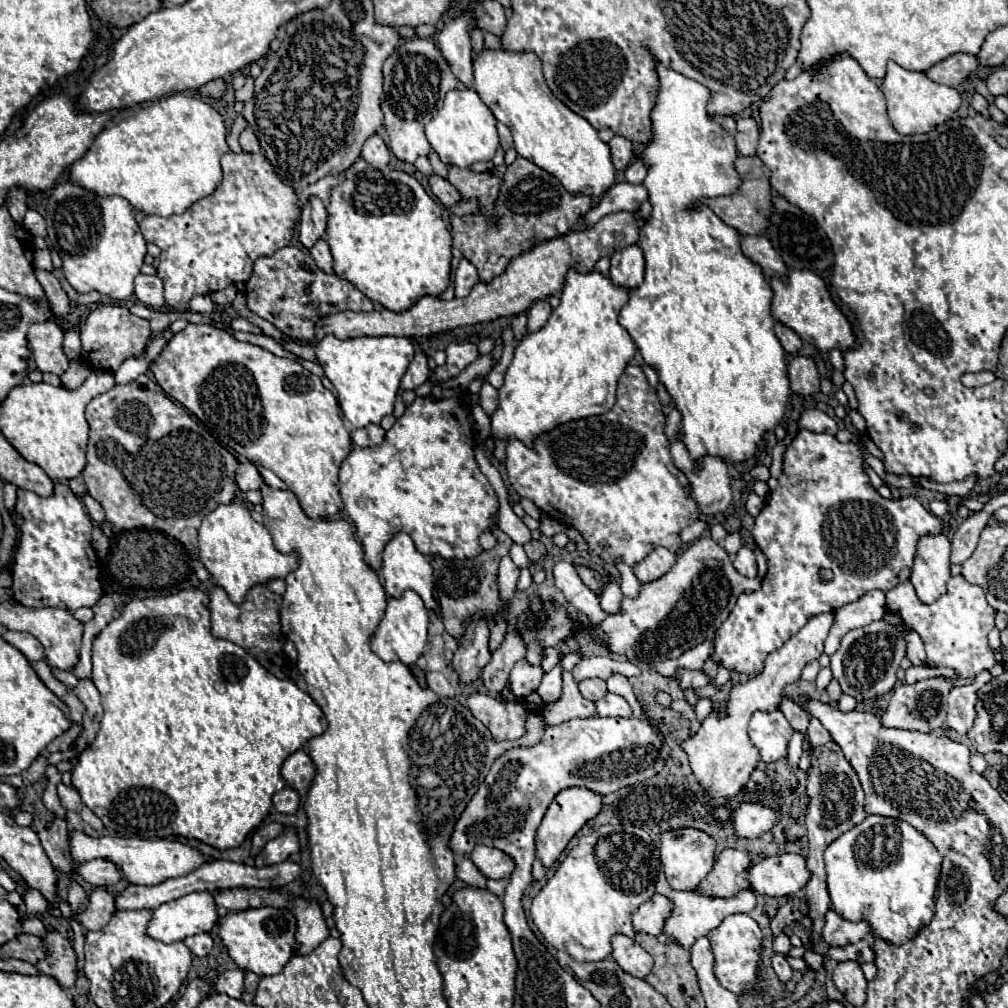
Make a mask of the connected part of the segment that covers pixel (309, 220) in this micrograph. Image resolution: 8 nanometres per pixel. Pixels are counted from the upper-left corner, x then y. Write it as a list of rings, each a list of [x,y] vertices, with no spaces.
[[[312,197],[308,205],[300,213],[300,223],[298,223],[298,239],[306,249],[312,249],[318,239],[326,235],[326,209],[320,203],[320,199]]]

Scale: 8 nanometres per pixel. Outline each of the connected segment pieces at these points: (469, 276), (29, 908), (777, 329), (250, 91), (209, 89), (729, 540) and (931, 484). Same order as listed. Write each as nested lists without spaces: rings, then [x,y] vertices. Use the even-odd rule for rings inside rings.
[[[462,259],[458,269],[456,269],[456,275],[454,275],[454,289],[456,289],[456,297],[468,297],[470,295],[470,289],[478,283],[478,273],[476,273],[476,267]]]
[[[28,889],[24,895],[24,905],[18,907],[18,911],[22,913],[44,913],[48,907],[48,901],[36,891],[36,889]]]
[[[776,323],[776,325],[774,325],[774,333],[776,333],[778,341],[782,343],[782,347],[784,347],[784,351],[786,351],[788,355],[796,355],[796,353],[802,349],[802,339],[800,339],[792,329],[784,327],[782,323]]]
[[[248,75],[248,77],[246,77],[246,85],[236,91],[236,101],[244,101],[244,103],[246,103],[252,95],[254,95],[254,77]]]
[[[216,79],[216,81],[210,81],[204,87],[200,87],[200,93],[210,95],[210,97],[222,97],[224,89],[226,89],[226,83],[222,79]]]
[[[730,533],[720,545],[724,547],[724,551],[726,551],[730,557],[734,557],[734,555],[738,553],[738,549],[742,547],[742,541],[740,541],[740,535],[738,535],[738,533]]]
[[[920,477],[918,483],[924,487],[924,489],[930,489],[930,491],[936,491],[936,493],[942,493],[942,495],[968,495],[976,483],[974,477],[968,477],[966,481],[954,481],[954,483],[938,483],[934,479],[928,479],[928,477]]]

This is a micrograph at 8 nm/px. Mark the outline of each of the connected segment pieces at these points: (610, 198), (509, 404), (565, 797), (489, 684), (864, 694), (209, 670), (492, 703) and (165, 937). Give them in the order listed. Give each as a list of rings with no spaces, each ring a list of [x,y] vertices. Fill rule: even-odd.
[[[628,181],[616,183],[606,191],[606,195],[600,199],[600,203],[584,215],[584,221],[590,227],[590,225],[598,223],[608,213],[636,211],[640,207],[640,205],[636,205],[636,201],[642,203],[646,199],[648,199],[648,193],[646,193],[646,187],[642,183],[638,183],[638,185],[632,185]]]
[[[570,269],[570,273],[566,273],[560,305],[552,311],[548,323],[540,331],[528,333],[516,347],[512,365],[508,367],[504,385],[500,389],[498,411],[492,415],[494,439],[516,437],[522,443],[532,445],[534,437],[560,423],[610,411],[616,397],[616,383],[636,353],[634,341],[628,337],[626,329],[618,325],[618,313],[626,301],[628,289],[614,285],[612,279],[600,271],[578,273],[578,269]]]
[[[570,787],[556,795],[536,833],[536,857],[542,861],[544,867],[550,867],[560,857],[560,853],[566,849],[570,839],[580,831],[580,827],[600,811],[600,805],[602,797],[584,787]]]
[[[510,629],[504,643],[492,653],[490,663],[482,669],[482,681],[490,695],[498,695],[504,689],[510,669],[514,667],[516,661],[524,659],[524,655],[526,655],[526,647],[522,639],[516,635],[514,629]]]
[[[874,621],[866,627],[852,629],[842,637],[840,649],[830,657],[830,669],[834,677],[840,681],[844,693],[852,695],[858,703],[866,703],[894,687],[896,671],[904,655],[906,655],[906,645],[900,639],[898,629],[890,623]]]
[[[198,589],[178,591],[168,597],[130,601],[124,607],[122,615],[118,619],[114,619],[112,623],[108,623],[102,629],[102,633],[94,639],[92,665],[94,665],[92,681],[100,691],[104,717],[100,721],[100,731],[98,731],[96,739],[90,743],[90,747],[86,747],[80,753],[78,763],[72,769],[72,785],[78,789],[84,805],[104,823],[104,827],[110,833],[114,833],[118,837],[142,837],[142,839],[184,837],[184,839],[202,841],[220,851],[240,847],[242,841],[248,837],[248,833],[252,833],[252,829],[256,829],[268,815],[268,809],[272,807],[272,795],[278,793],[286,785],[280,775],[280,767],[286,761],[286,757],[290,757],[300,747],[304,747],[312,737],[322,735],[328,727],[320,707],[296,683],[292,683],[288,679],[278,679],[276,675],[266,671],[242,647],[238,647],[226,639],[212,637],[208,595]]]
[[[470,695],[468,709],[472,715],[482,721],[494,741],[516,741],[526,735],[526,717],[530,717],[530,709],[522,703],[502,703],[490,695]]]
[[[190,893],[154,909],[148,935],[162,943],[182,941],[190,935],[210,933],[216,927],[218,917],[214,893]]]

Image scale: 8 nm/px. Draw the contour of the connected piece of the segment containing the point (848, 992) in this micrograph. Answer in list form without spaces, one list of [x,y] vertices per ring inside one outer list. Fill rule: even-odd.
[[[838,963],[834,969],[834,985],[850,1005],[860,1007],[866,1001],[866,979],[858,963]]]

